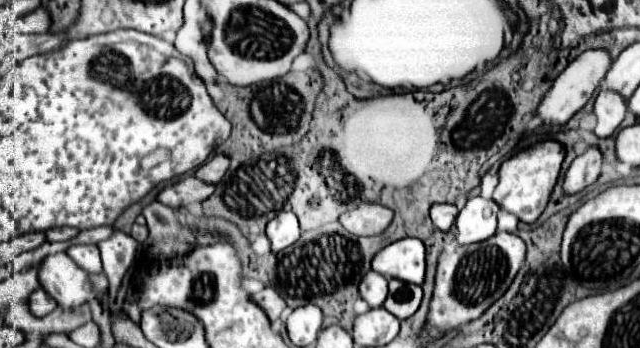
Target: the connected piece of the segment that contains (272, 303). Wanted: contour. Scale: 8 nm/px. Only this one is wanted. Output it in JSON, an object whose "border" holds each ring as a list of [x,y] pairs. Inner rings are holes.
{"border":[[[263,288],[261,292],[253,294],[251,298],[253,298],[261,308],[265,308],[265,314],[269,316],[271,322],[279,320],[279,318],[283,316],[283,312],[287,310],[285,300],[283,300],[275,290],[271,290],[271,288]]]}

